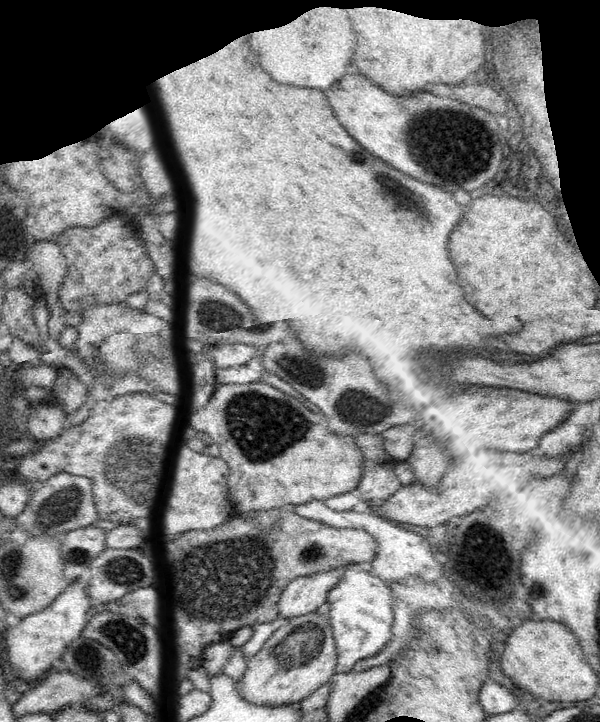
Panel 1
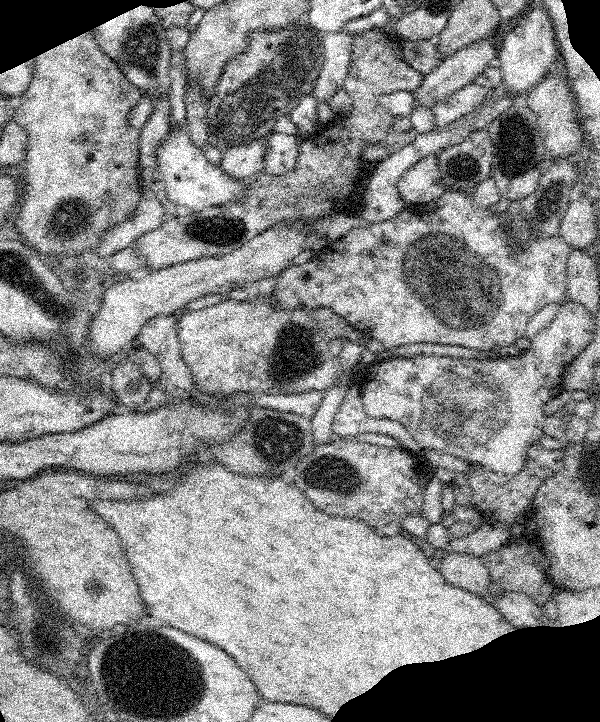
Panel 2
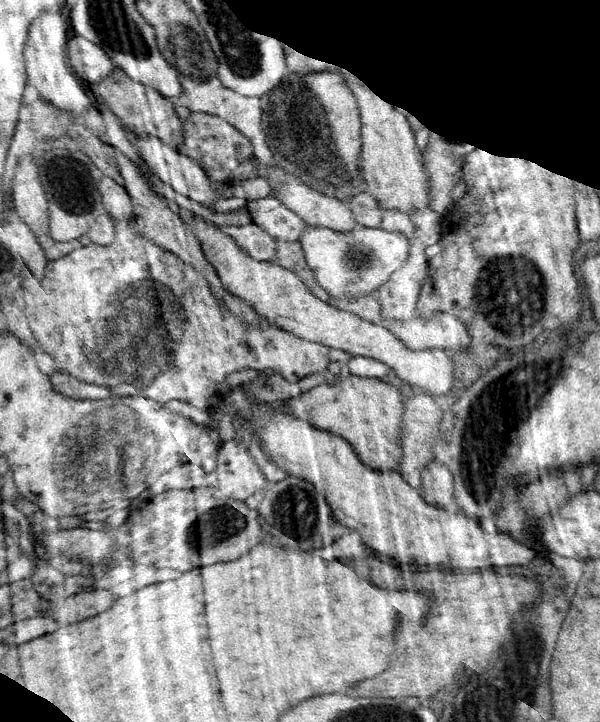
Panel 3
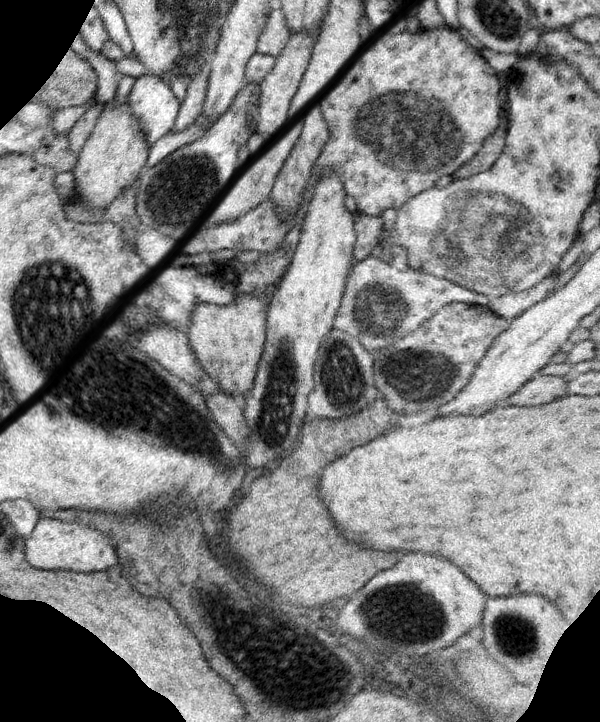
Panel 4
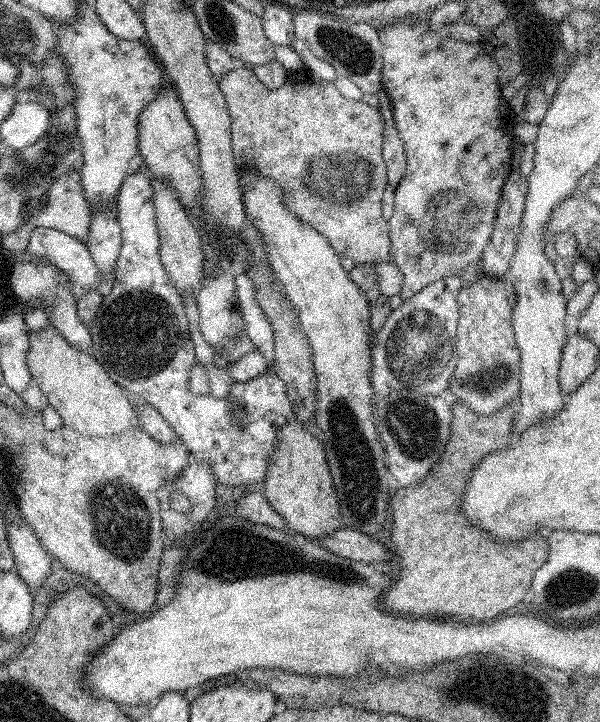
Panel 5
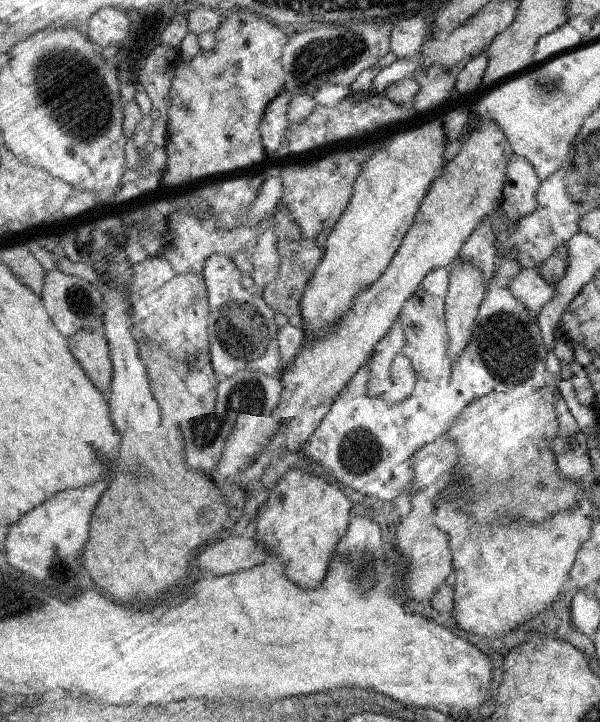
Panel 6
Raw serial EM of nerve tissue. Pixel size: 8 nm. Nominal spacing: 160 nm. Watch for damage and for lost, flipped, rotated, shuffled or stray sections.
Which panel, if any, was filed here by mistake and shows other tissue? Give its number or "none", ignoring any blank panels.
none

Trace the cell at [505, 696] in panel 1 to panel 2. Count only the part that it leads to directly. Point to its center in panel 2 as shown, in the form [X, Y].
[10, 150]

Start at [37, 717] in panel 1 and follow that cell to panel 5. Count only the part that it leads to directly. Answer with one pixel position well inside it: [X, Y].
[113, 10]

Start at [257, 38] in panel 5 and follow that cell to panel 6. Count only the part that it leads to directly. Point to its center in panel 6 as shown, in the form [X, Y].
[477, 34]

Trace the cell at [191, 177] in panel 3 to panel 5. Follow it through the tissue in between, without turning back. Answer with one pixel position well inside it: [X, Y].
[181, 250]

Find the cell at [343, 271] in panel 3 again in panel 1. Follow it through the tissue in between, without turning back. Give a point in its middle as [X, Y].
[359, 608]

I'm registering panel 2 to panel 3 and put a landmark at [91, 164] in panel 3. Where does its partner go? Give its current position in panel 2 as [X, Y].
[499, 109]

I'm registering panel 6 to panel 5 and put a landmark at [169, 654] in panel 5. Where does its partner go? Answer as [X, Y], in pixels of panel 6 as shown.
[448, 666]

